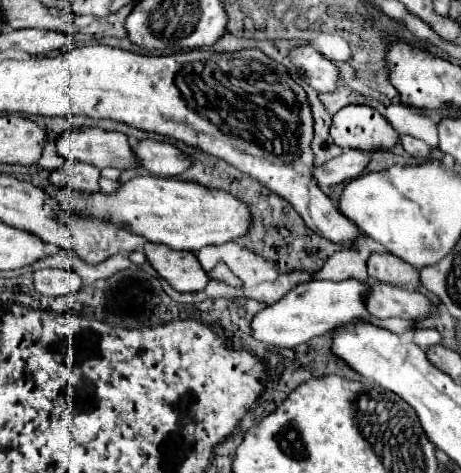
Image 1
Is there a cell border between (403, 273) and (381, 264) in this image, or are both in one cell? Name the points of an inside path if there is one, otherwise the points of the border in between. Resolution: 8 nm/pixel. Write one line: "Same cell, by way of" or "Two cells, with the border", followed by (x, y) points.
Same cell, by way of (402, 272)

